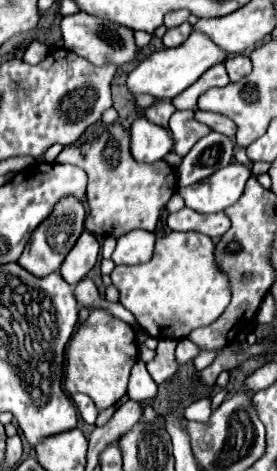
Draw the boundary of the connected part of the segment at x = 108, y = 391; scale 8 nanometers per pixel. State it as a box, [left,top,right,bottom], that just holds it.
[64,309,138,409]

